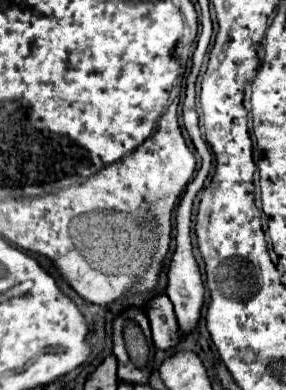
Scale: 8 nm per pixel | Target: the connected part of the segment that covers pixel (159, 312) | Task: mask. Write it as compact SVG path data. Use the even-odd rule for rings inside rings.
M165 294L155 296L153 300L147 302L147 316L151 322L151 332L155 346L161 350L169 350L177 344L179 334L177 334L177 320L173 312L173 304L167 300Z

